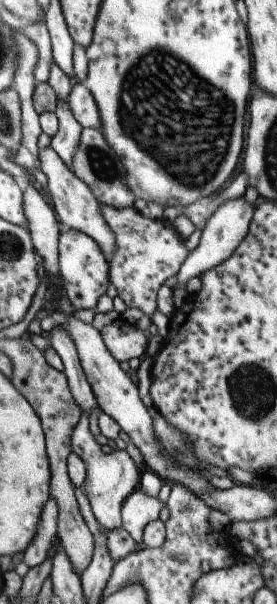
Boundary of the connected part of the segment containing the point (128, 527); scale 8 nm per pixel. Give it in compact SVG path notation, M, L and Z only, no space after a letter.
M134 489L121 506L121 527L135 542L136 548L143 548L142 529L147 522L164 518L165 503L149 497L140 489Z

